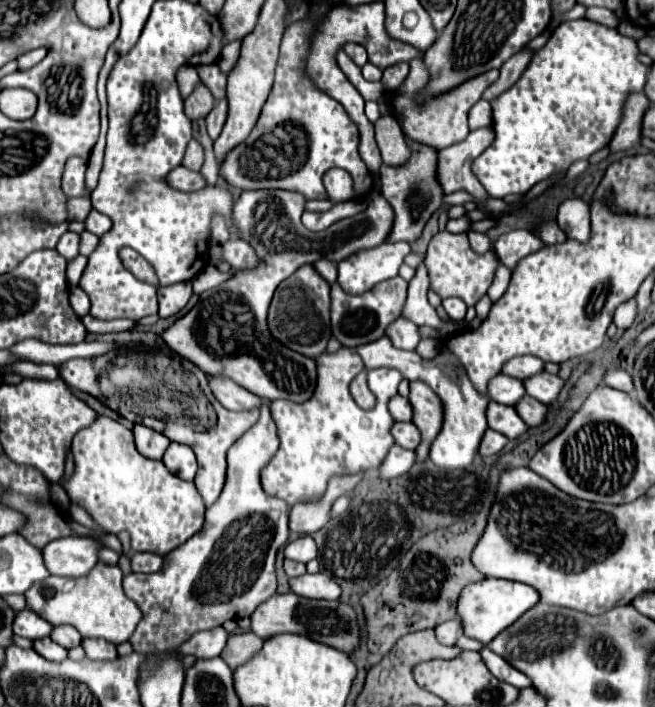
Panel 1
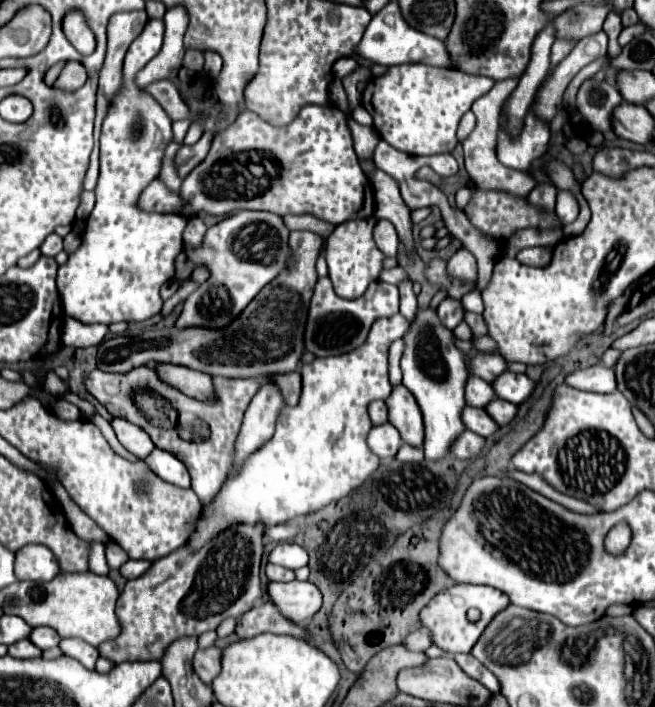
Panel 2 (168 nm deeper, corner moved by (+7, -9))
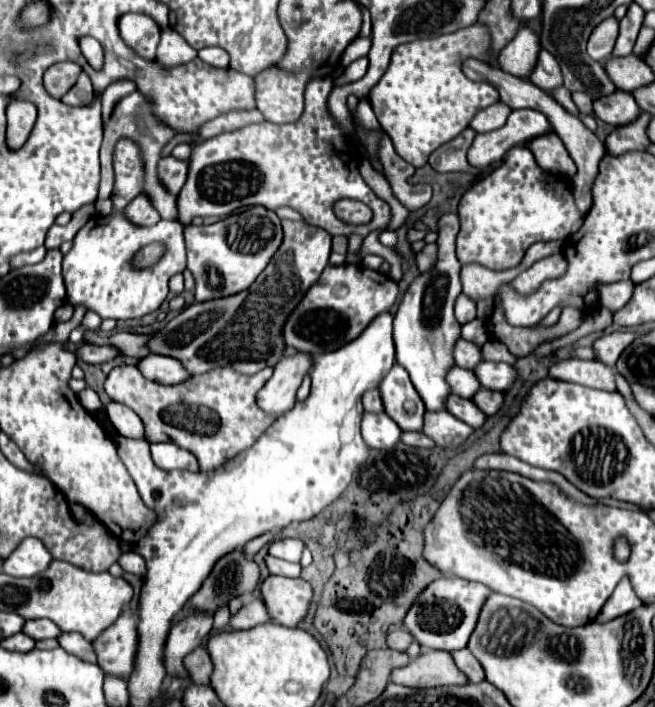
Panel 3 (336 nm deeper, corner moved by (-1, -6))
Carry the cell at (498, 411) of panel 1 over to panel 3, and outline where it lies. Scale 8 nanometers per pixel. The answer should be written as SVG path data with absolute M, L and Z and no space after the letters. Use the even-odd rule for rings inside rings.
M452 395L450 403L446 403L446 409L448 409L448 413L454 413L458 419L462 419L464 423L468 423L474 429L480 429L486 423L486 415L482 411L478 411L474 401L470 401L470 399Z

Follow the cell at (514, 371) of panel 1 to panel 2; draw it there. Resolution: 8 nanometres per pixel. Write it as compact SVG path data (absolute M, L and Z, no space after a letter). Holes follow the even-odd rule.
M476 352L474 354L474 376L492 382L498 374L506 372L506 360L498 354L490 352Z

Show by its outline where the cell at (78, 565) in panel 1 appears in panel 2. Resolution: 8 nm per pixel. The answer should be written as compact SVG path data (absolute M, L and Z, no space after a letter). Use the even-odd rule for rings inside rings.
M30 544L16 552L14 572L18 580L52 580L60 568L50 548L42 544Z

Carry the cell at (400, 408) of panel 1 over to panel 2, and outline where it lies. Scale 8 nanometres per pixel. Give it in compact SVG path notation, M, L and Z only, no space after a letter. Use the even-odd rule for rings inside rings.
M374 400L374 402L370 402L368 414L370 414L370 420L372 420L374 424L384 424L384 422L388 422L388 412L386 412L384 400Z

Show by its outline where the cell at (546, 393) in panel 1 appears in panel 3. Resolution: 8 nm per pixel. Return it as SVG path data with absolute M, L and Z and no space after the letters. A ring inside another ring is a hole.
M486 361L474 373L478 375L478 381L482 383L482 387L492 389L492 391L508 391L514 385L514 381L518 379L516 369L508 363Z

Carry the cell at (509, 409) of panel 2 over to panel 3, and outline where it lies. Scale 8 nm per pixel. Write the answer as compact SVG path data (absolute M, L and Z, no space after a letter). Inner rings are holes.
M478 391L478 395L474 395L474 403L486 413L486 415L494 415L500 411L500 407L504 405L504 393L500 391Z

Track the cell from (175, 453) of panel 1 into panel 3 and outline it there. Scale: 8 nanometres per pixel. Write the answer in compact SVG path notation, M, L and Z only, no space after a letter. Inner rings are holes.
M154 443L150 445L152 451L152 459L160 469L186 469L196 473L198 471L198 461L194 459L194 455L190 455L190 451L178 447L176 443Z

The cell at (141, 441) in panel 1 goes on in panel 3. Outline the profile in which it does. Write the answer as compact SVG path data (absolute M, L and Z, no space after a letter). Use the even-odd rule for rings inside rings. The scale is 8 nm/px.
M110 403L104 407L106 415L110 419L110 423L114 425L114 429L128 439L144 439L144 423L142 419L126 405L122 403Z

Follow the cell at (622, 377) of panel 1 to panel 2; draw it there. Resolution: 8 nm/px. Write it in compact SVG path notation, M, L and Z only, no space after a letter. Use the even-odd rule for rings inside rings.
M602 364L582 368L582 370L574 370L572 374L568 374L564 378L564 382L570 384L572 388L588 390L588 392L600 392L600 394L608 394L608 392L616 390L614 370L606 368Z

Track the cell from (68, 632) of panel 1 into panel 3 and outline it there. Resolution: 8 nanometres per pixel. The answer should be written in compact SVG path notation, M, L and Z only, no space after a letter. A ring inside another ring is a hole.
M34 619L34 621L26 621L26 627L22 629L26 635L30 635L32 639L40 641L40 639L56 639L62 635L60 627L54 621L48 619Z

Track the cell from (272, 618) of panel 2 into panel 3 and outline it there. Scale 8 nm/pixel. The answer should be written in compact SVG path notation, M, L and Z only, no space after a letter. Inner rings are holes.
M258 597L258 599L252 599L252 601L244 603L244 607L236 615L232 615L230 625L234 629L252 629L252 627L268 623L268 621L272 621L272 619L266 611L264 601Z

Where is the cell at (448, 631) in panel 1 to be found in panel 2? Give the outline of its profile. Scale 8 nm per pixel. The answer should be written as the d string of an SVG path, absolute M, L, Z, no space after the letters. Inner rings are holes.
M418 628L416 632L408 634L404 640L402 640L402 646L406 646L408 650L414 650L414 652L422 652L426 650L428 646L432 646L430 642L430 632L426 628Z

